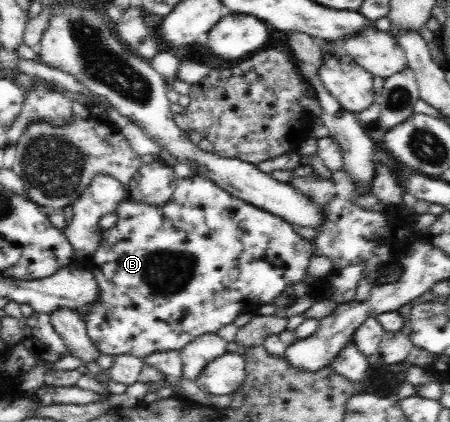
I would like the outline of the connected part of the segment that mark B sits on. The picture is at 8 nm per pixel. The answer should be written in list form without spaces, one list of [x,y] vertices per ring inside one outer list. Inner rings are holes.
[[[192,175],[180,178],[170,201],[164,205],[150,205],[143,201],[136,201],[129,196],[113,211],[116,214],[116,223],[102,231],[100,243],[96,247],[94,255],[90,256],[94,271],[90,271],[96,279],[99,288],[99,299],[89,303],[89,309],[82,312],[83,323],[90,342],[101,353],[108,355],[132,355],[144,359],[154,352],[183,348],[186,344],[195,341],[205,334],[216,333],[221,327],[233,323],[239,313],[254,312],[263,304],[272,304],[291,284],[300,282],[307,277],[308,264],[312,256],[312,244],[310,240],[296,234],[290,222],[283,217],[268,213],[268,210],[260,209],[255,205],[242,201],[229,191],[222,189],[210,178]]]

